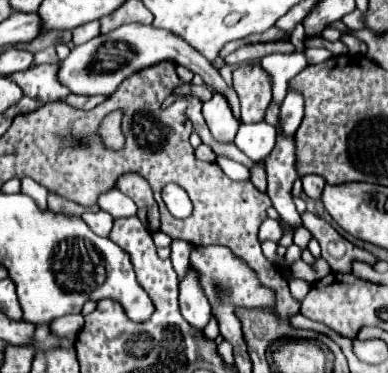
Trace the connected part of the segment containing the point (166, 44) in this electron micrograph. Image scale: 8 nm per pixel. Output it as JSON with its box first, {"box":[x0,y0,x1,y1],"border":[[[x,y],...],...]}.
{"box":[59,23,239,119],"border":[[[139,23],[123,25],[109,35],[99,35],[99,37],[91,39],[89,43],[75,47],[71,51],[71,55],[65,61],[61,61],[59,81],[63,85],[67,85],[71,89],[71,93],[77,93],[77,95],[107,95],[109,97],[125,77],[133,75],[141,67],[151,67],[163,59],[175,59],[179,65],[191,69],[193,73],[199,73],[205,79],[205,83],[209,83],[215,91],[219,91],[221,95],[227,97],[231,111],[239,119],[237,93],[235,93],[235,89],[229,89],[225,85],[219,71],[201,53],[197,53],[193,47],[189,47],[183,39],[179,39],[177,35],[171,35],[169,31],[155,29],[151,25],[139,25]]]}

